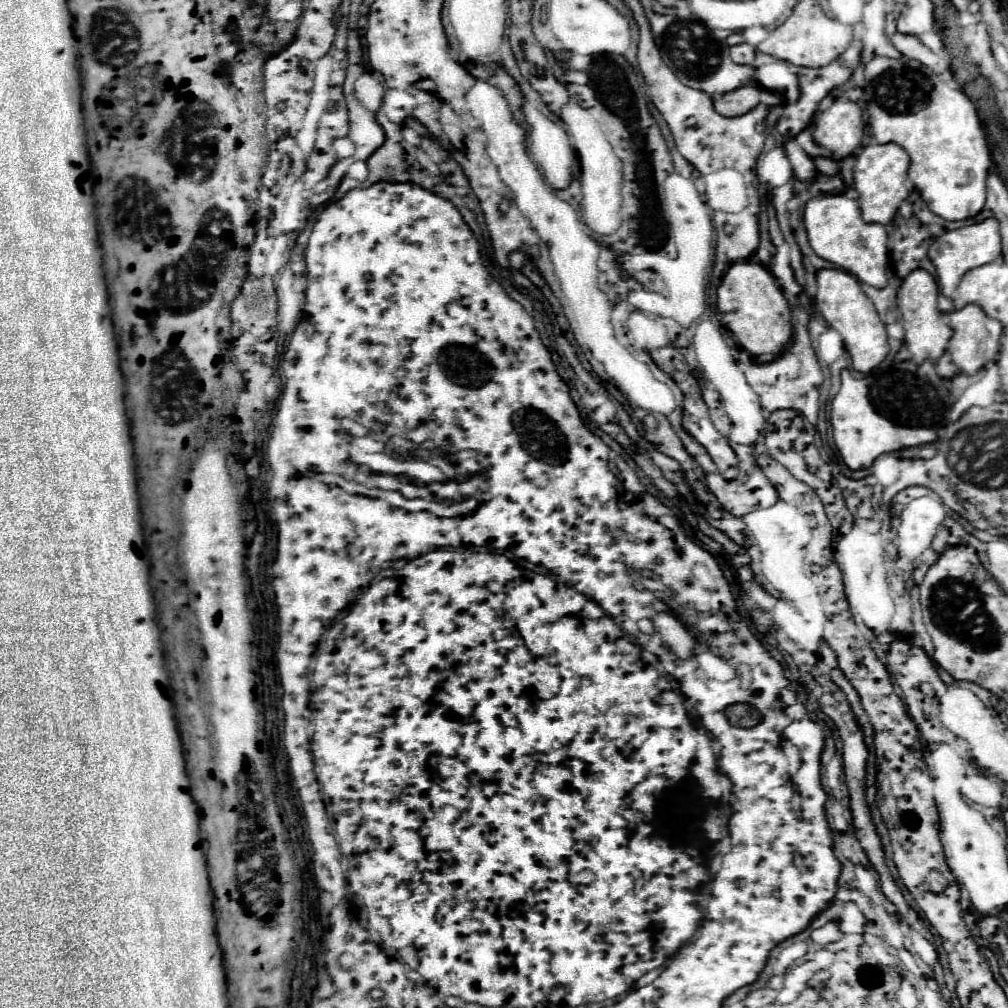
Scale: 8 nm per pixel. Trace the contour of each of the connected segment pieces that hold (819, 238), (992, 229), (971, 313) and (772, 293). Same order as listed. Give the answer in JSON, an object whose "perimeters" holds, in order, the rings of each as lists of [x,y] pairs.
{"perimeters":[[[[818,195],[806,203],[804,225],[808,231],[810,245],[814,253],[850,275],[858,277],[862,283],[872,287],[886,287],[888,285],[888,247],[886,247],[886,227],[880,223],[866,223],[860,215],[860,207],[854,199],[844,195]]],[[[986,219],[982,223],[974,223],[968,227],[960,227],[954,231],[946,231],[944,235],[936,237],[932,247],[930,247],[930,259],[936,265],[938,273],[938,285],[940,291],[946,297],[952,297],[954,289],[958,287],[962,275],[974,267],[992,263],[1000,259],[1000,231],[998,231],[998,221],[996,219]]],[[[966,305],[964,309],[950,313],[950,327],[954,335],[948,343],[948,353],[962,373],[976,375],[988,361],[994,361],[1000,349],[1002,333],[1004,333],[1004,325],[1000,321],[988,317],[978,305]]],[[[738,261],[730,265],[730,269],[722,275],[722,283],[718,285],[718,313],[722,323],[726,325],[726,331],[736,337],[736,341],[756,357],[776,357],[780,351],[784,351],[790,345],[792,339],[792,323],[790,323],[790,307],[782,293],[782,289],[776,283],[776,277],[762,265],[752,261]]]]}

